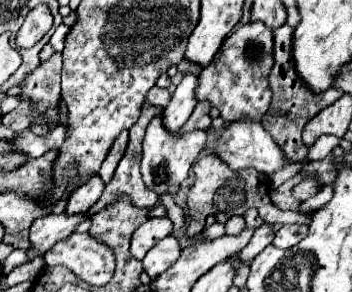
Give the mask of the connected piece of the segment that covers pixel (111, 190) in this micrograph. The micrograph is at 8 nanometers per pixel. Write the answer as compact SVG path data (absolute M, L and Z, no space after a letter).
M143 103L143 109L141 109L141 117L139 117L139 121L129 129L129 145L127 145L127 151L125 151L123 159L119 161L119 167L117 167L117 171L115 171L111 183L105 185L105 191L103 191L101 199L99 199L99 201L87 211L89 217L93 217L95 213L103 211L103 209L109 207L111 203L117 203L121 197L129 199L135 207L141 207L141 209L149 209L149 207L153 207L153 205L157 203L157 199L159 199L157 193L149 191L149 189L145 187L141 175L139 175L139 155L141 155L141 143L143 143L143 137L145 137L145 129L147 129L149 121L151 121L153 117L157 117L157 113L161 113L161 107L155 107L155 105L151 105L151 103Z

